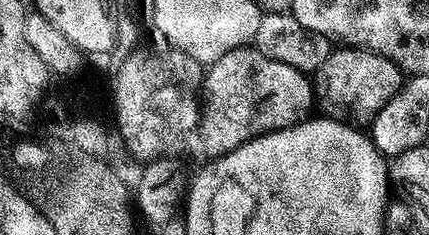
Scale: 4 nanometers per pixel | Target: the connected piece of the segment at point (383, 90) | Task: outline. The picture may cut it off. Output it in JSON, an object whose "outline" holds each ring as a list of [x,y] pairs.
{"outline":[[[354,47],[332,50],[327,64],[321,69],[323,95],[334,118],[352,125],[367,125],[375,114],[395,96],[405,82],[404,72],[391,59]]]}

